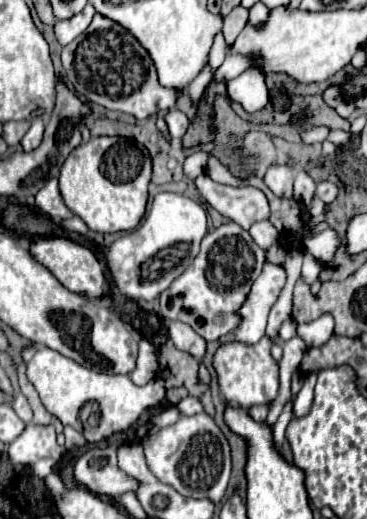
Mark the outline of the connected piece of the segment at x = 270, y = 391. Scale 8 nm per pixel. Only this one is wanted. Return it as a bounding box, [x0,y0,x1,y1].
[213,336,279,408]

